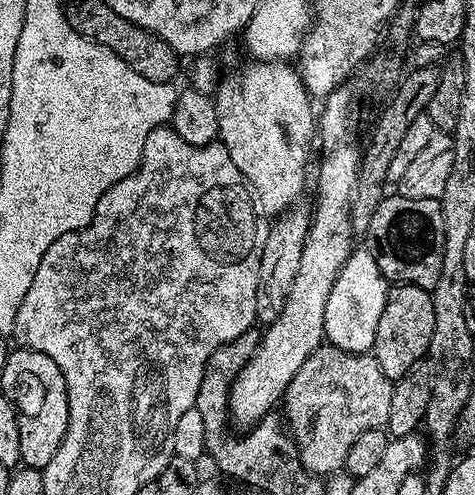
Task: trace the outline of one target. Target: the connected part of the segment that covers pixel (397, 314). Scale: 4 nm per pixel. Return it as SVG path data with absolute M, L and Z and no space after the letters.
M395 284L386 294L372 350L372 356L380 363L380 371L397 379L404 375L404 371L408 371L408 367L419 364L430 352L435 323L436 315L432 311L432 299L427 290L415 285Z

